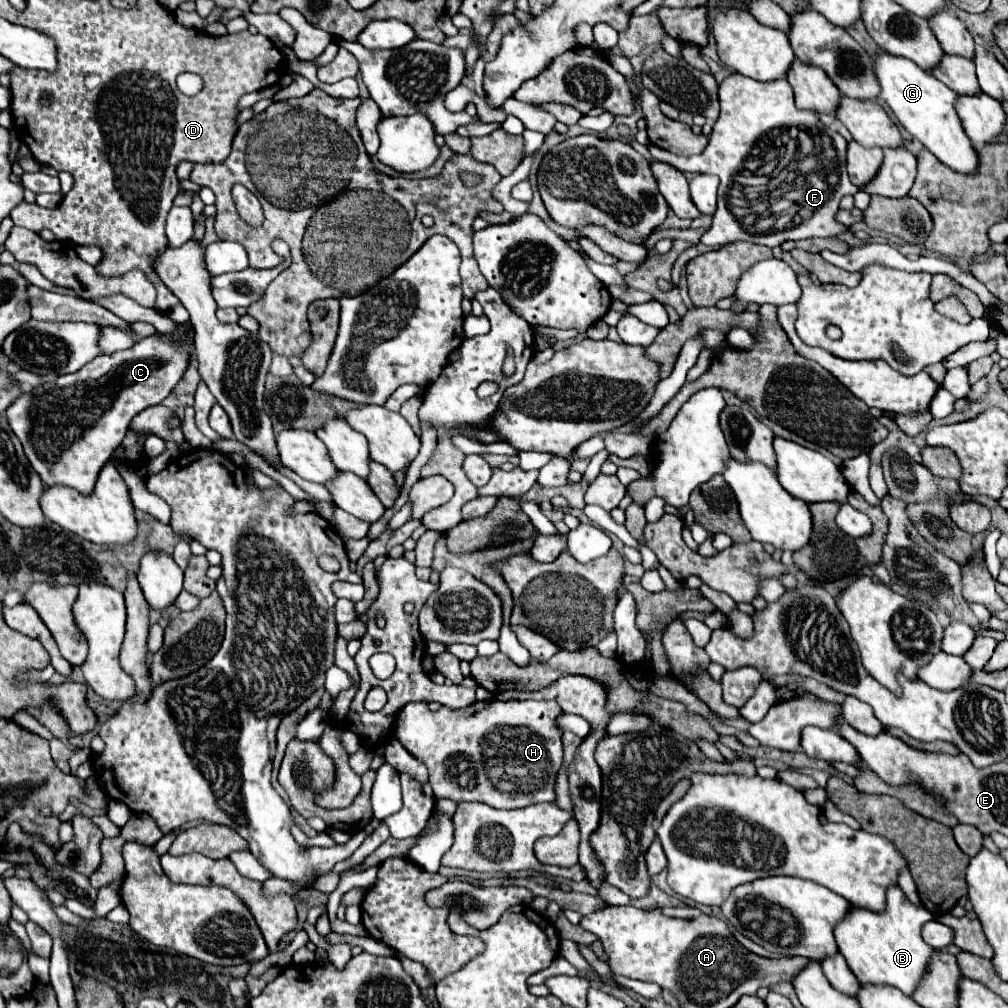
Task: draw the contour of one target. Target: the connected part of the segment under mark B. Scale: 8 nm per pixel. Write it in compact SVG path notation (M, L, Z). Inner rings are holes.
M896 885L888 889L884 913L854 907L848 917L836 925L834 937L848 967L862 985L892 985L904 995L912 995L920 987L934 957L934 949L922 939L922 927L930 919L934 919L934 915L924 907L912 905Z

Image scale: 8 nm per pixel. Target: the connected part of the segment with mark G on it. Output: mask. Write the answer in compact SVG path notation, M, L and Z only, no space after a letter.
M882 53L876 59L876 77L882 87L880 97L890 105L896 119L914 139L918 139L928 151L932 151L944 165L962 175L972 175L978 169L978 151L966 135L962 119L956 111L956 103L960 97L958 93L948 89L934 75L922 71L916 63L888 53Z

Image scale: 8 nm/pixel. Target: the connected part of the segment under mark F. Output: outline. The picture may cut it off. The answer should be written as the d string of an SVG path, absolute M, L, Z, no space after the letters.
M732 73L718 85L720 117L714 123L710 141L700 155L674 157L656 145L648 145L654 159L674 165L680 171L718 175L720 193L718 209L712 219L712 227L702 235L702 243L708 247L720 247L734 241L750 241L766 247L778 247L788 239L806 239L808 235L834 237L846 233L848 227L836 221L836 211L844 195L858 193L858 187L850 183L846 171L846 139L818 123L814 111L800 111L794 105L794 93L786 79L762 83L738 73Z

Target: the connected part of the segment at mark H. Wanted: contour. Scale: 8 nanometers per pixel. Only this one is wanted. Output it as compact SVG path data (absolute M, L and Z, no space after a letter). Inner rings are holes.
M492 699L454 711L430 711L426 701L418 701L402 707L396 733L402 747L426 765L434 797L520 809L554 801L554 777L562 765L562 733L554 723L558 713L556 701ZM498 749L504 749L504 785L498 785Z

